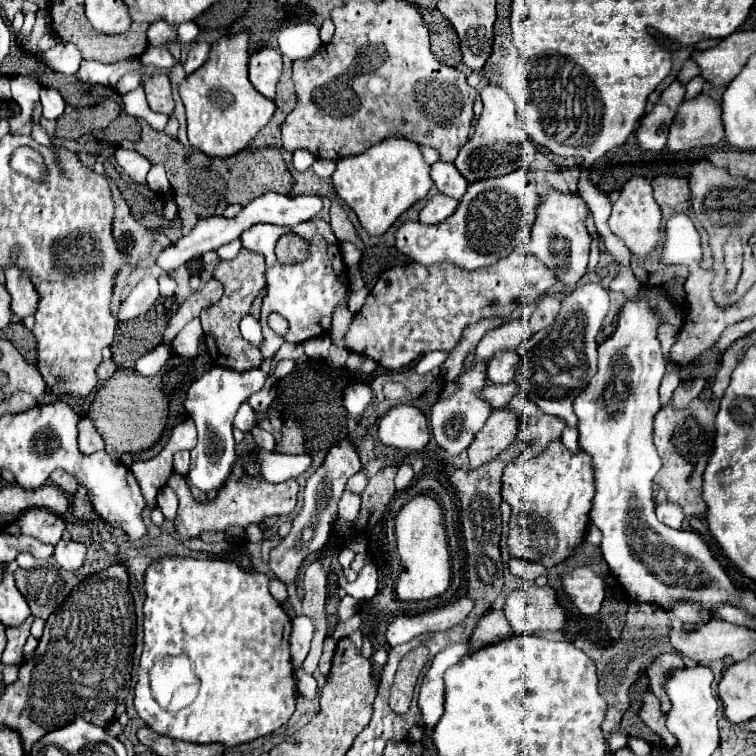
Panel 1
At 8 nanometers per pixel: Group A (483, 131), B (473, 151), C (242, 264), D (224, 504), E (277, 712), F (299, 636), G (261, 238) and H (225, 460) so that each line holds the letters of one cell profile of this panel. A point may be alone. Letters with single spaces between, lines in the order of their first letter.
A B
C
D
E
F
G
H

